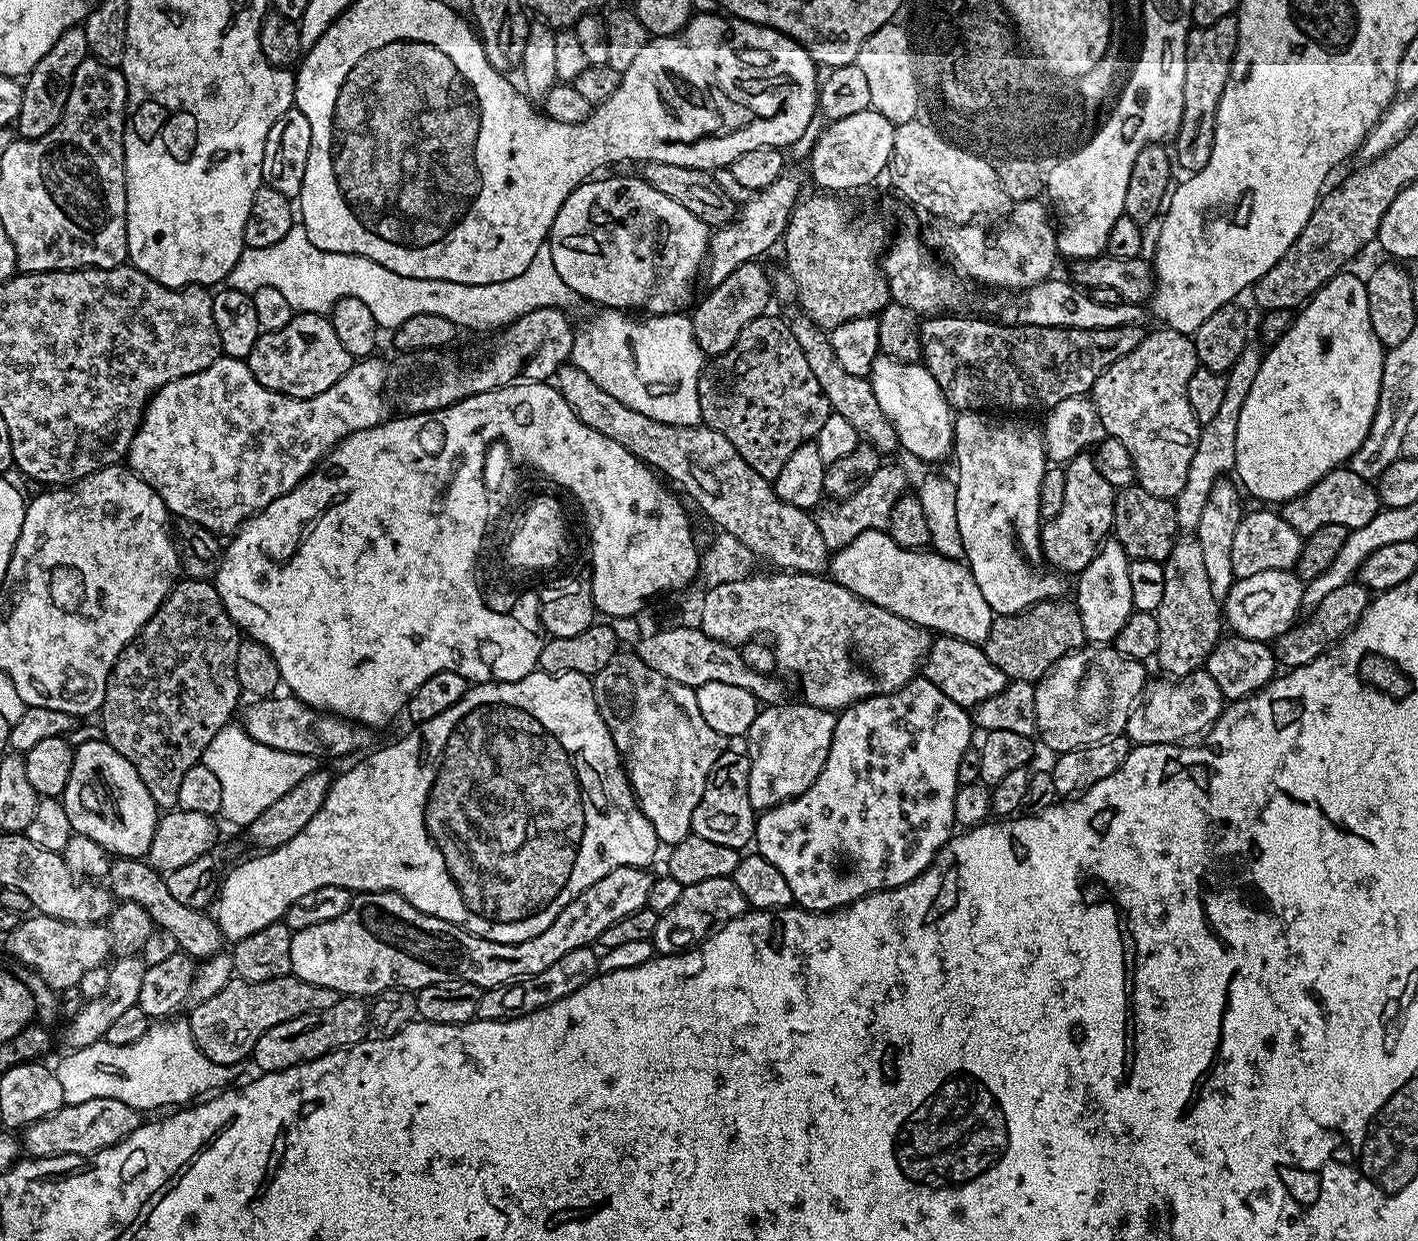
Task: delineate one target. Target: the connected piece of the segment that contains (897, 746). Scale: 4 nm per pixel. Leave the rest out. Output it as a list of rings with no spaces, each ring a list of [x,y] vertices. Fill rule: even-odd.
[[[913,678],[904,688],[885,696],[871,696],[859,700],[857,704],[851,704],[836,717],[830,754],[826,758],[826,766],[818,774],[818,778],[814,778],[814,786],[810,786],[810,790],[798,794],[792,800],[782,802],[773,808],[763,809],[757,815],[755,851],[764,856],[766,862],[770,862],[770,866],[775,866],[782,873],[782,878],[786,878],[790,885],[793,901],[807,912],[832,912],[836,908],[853,904],[858,898],[869,896],[871,892],[897,888],[918,878],[932,865],[936,855],[952,839],[957,827],[954,818],[954,794],[958,787],[958,762],[962,762],[962,754],[966,754],[966,750],[973,747],[972,732],[974,733],[974,720],[969,709],[950,702],[950,698],[946,698],[946,694],[942,694],[942,690],[934,686],[934,682],[923,678]]]

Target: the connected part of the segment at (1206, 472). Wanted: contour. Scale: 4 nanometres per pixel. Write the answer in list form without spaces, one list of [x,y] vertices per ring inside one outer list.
[[[1249,346],[1242,350],[1238,362],[1226,373],[1226,394],[1222,394],[1222,403],[1218,406],[1218,414],[1210,418],[1200,429],[1198,446],[1194,450],[1194,459],[1190,461],[1190,470],[1186,470],[1186,486],[1174,498],[1176,506],[1176,522],[1181,529],[1195,530],[1198,518],[1202,518],[1202,509],[1206,507],[1206,498],[1210,498],[1210,490],[1214,490],[1217,480],[1231,473],[1236,467],[1236,439],[1238,438],[1238,414],[1242,414],[1242,402],[1246,402],[1246,394],[1250,394],[1250,386],[1254,386],[1254,378],[1260,369],[1262,352],[1259,347]]]

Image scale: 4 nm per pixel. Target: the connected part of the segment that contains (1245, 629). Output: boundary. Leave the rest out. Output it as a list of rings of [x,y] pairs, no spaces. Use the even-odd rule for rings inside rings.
[[[1262,570],[1262,574],[1250,574],[1250,578],[1233,583],[1222,602],[1223,619],[1235,635],[1271,642],[1297,623],[1302,612],[1304,585],[1305,581],[1292,570]]]

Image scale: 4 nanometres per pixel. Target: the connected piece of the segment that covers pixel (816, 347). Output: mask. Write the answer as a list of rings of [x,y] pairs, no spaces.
[[[796,314],[793,320],[787,321],[788,328],[798,338],[798,346],[802,346],[802,354],[806,354],[806,362],[810,366],[814,378],[818,378],[818,386],[826,394],[826,398],[832,403],[832,411],[842,414],[850,426],[860,436],[863,443],[876,449],[881,454],[897,451],[900,448],[900,439],[894,430],[894,426],[882,414],[882,406],[878,406],[878,398],[874,398],[871,379],[854,374],[846,374],[842,366],[834,358],[834,350],[828,341],[829,333],[823,328],[819,328],[809,316]]]

